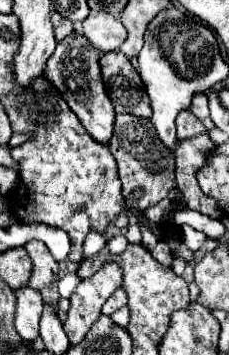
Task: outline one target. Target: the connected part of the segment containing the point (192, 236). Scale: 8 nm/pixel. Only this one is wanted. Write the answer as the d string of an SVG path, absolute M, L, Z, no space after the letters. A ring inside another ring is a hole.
M188 225L180 226L180 232L183 243L193 252L196 252L198 249L200 249L207 239L204 233L195 230Z

